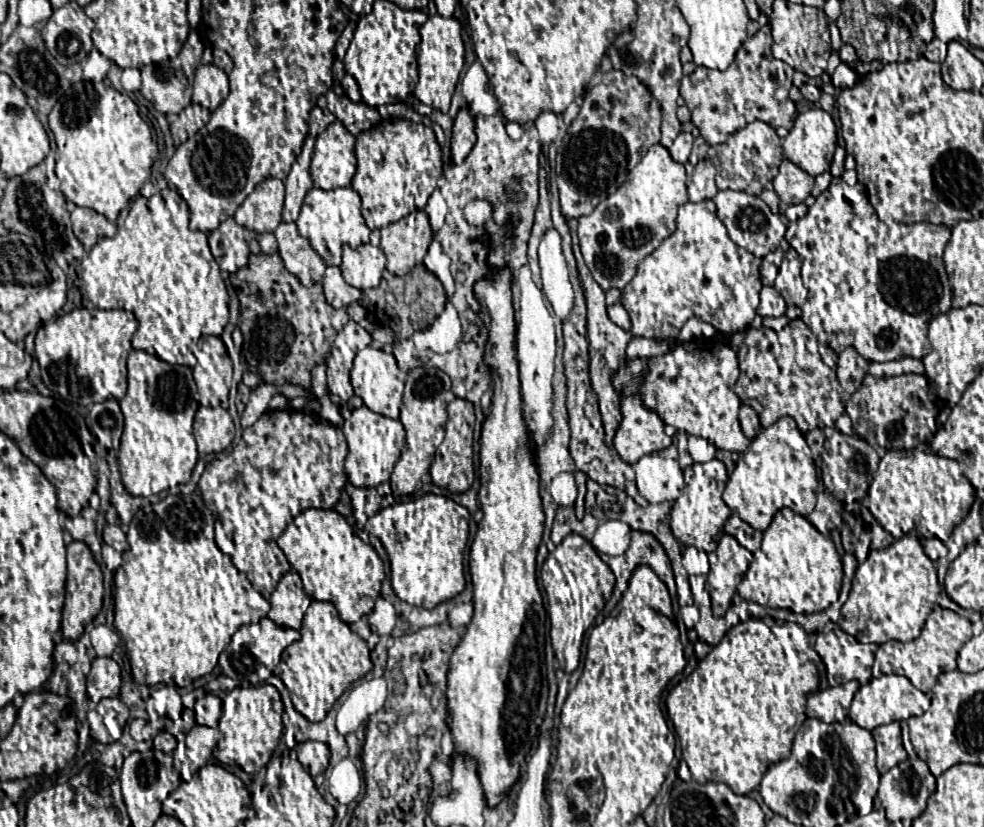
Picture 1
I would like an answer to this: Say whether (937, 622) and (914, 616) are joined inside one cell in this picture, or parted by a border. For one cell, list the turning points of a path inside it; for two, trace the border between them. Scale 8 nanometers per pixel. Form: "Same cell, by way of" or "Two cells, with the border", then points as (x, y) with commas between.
Two cells, with the border (878, 646), (891, 640), (908, 642), (917, 639), (924, 628), (927, 618), (938, 604)

